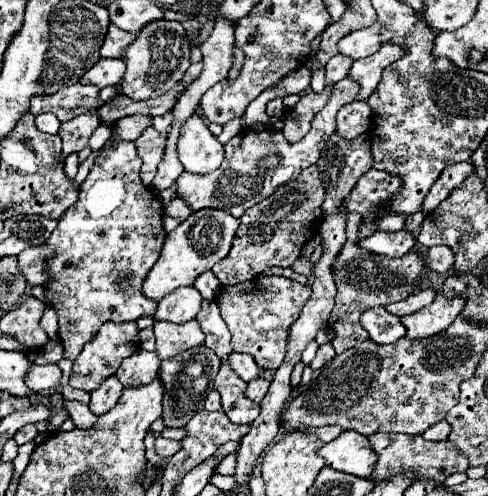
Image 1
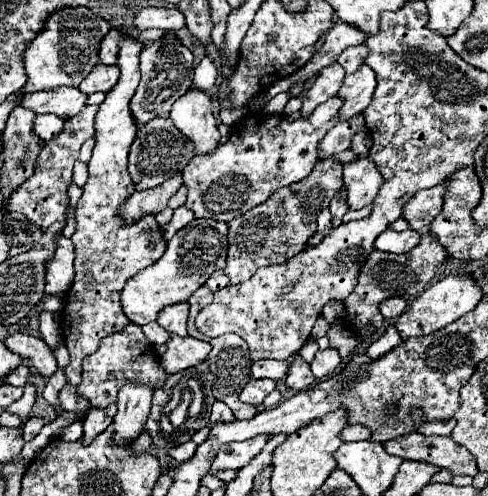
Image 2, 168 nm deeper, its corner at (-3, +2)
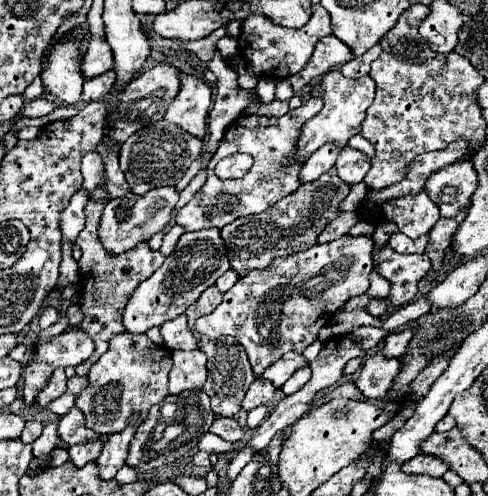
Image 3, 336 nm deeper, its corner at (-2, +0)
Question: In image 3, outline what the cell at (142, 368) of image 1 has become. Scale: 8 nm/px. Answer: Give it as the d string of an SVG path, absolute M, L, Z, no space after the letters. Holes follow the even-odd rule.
M137 426L125 428L119 434L107 436L109 442L103 446L101 456L97 458L97 468L99 468L99 480L113 480L117 470L123 468L125 458L127 458L127 448L131 442L131 436L135 434Z

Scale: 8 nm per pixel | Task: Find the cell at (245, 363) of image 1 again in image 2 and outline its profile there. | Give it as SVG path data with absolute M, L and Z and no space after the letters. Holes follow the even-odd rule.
M258 360L252 364L252 376L254 378L280 380L280 378L284 378L286 370L288 370L286 360Z

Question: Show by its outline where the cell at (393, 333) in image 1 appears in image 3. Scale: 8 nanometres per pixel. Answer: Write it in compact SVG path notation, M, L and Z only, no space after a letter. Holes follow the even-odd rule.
M377 352L371 356L371 360L365 360L355 380L355 386L359 388L359 392L363 392L365 398L383 398L389 392L397 372L399 360L397 358L387 360L381 352Z

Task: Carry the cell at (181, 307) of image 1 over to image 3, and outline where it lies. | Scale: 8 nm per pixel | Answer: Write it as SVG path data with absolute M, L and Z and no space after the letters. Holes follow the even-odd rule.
M181 314L179 318L165 322L161 326L161 334L165 338L165 346L171 350L197 350L199 338L189 330L187 316Z

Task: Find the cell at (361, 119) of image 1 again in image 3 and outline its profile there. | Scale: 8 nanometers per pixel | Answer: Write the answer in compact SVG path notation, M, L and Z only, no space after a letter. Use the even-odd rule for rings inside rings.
M325 144L323 148L319 148L319 152L313 152L311 158L301 168L303 184L317 180L321 174L325 174L329 168L333 168L339 152L341 152L341 148L335 144Z

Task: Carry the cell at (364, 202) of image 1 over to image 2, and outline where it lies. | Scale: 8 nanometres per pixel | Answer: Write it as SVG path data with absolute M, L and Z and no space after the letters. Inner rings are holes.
M358 158L344 166L344 184L348 192L348 206L352 210L360 210L370 206L384 182L376 164L368 158Z

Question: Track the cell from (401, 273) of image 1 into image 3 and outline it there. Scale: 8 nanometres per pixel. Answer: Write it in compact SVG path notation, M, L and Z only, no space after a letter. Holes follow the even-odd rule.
M467 210L459 212L459 216L453 216L453 218L439 218L439 222L431 228L431 232L429 232L431 240L429 240L427 248L425 248L425 254L429 256L429 260L433 264L431 272L435 272L435 270L441 268L443 258L445 258L445 250L451 244L451 236L457 230L457 226L465 220L465 212Z

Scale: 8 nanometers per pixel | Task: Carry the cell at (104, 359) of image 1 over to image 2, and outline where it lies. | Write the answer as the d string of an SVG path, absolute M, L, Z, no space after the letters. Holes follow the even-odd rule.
M128 324L122 332L110 334L100 342L100 348L82 360L82 382L76 386L78 394L84 396L92 406L106 408L108 404L116 402L118 390L124 382L144 382L158 388L164 382L164 368L156 360L156 352L152 344L146 340L144 332L136 324Z

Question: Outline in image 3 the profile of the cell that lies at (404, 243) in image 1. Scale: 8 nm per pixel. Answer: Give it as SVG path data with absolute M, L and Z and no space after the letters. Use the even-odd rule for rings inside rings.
M395 232L389 240L389 246L399 254L423 254L427 242L429 242L429 236L419 236L413 240L401 232Z

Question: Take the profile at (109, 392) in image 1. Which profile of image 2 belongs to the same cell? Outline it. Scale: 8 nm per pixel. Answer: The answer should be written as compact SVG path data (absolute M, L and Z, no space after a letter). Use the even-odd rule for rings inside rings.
M116 404L100 410L100 408L90 408L90 412L84 418L84 442L90 444L92 438L100 432L104 432L108 428L108 424L112 422L116 414Z

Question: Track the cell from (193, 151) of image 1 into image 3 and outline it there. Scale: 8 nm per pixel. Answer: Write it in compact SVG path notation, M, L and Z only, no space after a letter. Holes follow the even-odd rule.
M181 72L181 88L173 104L167 106L165 120L179 124L189 134L203 138L211 106L211 88L201 78Z

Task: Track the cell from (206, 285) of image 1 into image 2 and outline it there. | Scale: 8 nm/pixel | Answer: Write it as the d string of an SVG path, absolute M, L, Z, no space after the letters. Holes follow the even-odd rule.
M216 270L216 272L206 280L206 286L208 286L212 292L216 292L216 290L228 286L228 276L226 276L222 270Z

